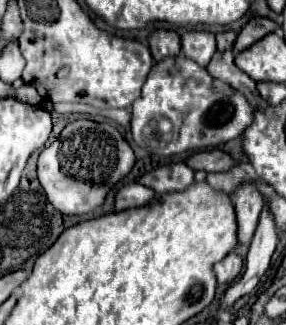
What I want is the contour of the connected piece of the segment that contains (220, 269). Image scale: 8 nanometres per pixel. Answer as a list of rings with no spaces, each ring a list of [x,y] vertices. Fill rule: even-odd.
[[[230,252],[224,260],[220,260],[216,266],[214,266],[214,272],[216,272],[216,278],[218,278],[218,284],[230,284],[236,280],[236,276],[242,272],[242,258],[236,254],[236,252]]]

